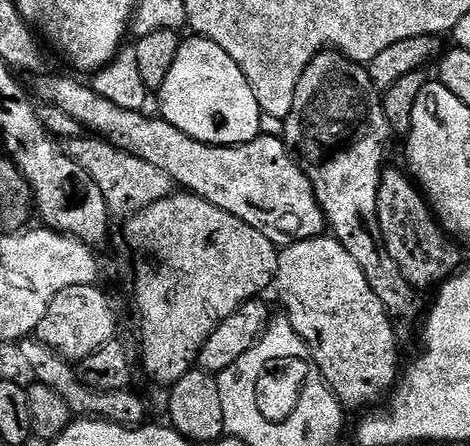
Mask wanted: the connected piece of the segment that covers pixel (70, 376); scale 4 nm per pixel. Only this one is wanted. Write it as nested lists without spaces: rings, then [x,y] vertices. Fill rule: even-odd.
[[[26,338],[20,341],[23,354],[28,362],[28,371],[34,374],[33,377],[38,383],[47,385],[69,406],[72,415],[78,417],[94,417],[102,421],[117,423],[119,425],[140,425],[146,418],[145,406],[142,400],[131,390],[118,390],[117,392],[101,393],[99,390],[92,389],[87,383],[83,382],[78,371],[68,360],[60,357],[55,350],[49,348],[42,342]]]

